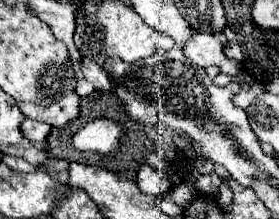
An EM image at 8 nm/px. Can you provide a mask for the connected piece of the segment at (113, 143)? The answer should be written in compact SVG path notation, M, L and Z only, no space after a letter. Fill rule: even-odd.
M113 119L95 121L87 123L83 129L79 129L73 135L73 145L77 151L109 155L119 149L119 139L123 133L125 133L123 125Z

